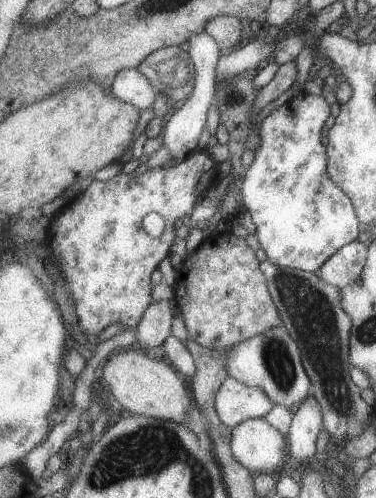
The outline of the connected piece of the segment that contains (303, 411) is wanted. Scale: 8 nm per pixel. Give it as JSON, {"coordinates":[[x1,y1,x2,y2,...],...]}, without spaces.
{"coordinates":[[310,393,294,410,287,442,290,456,299,463,309,457,319,456,316,451,318,435,325,428,324,410,314,394]]}

